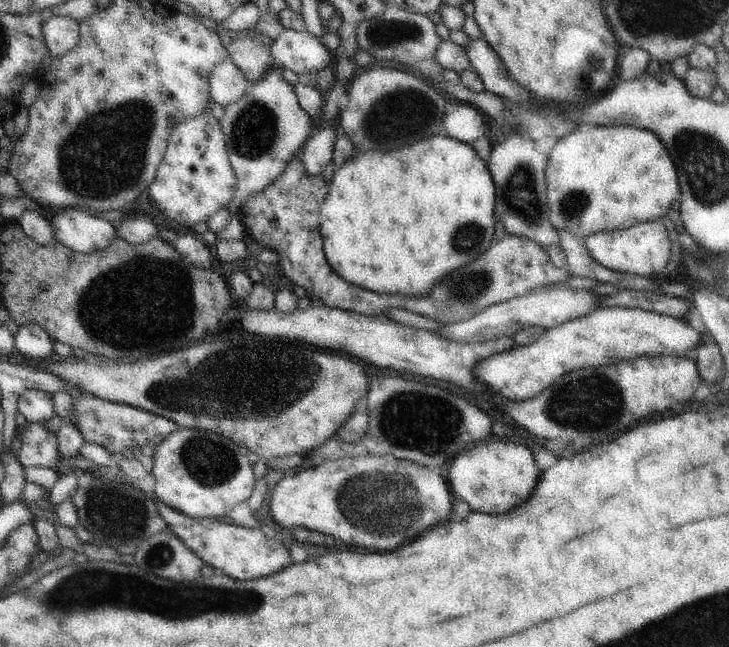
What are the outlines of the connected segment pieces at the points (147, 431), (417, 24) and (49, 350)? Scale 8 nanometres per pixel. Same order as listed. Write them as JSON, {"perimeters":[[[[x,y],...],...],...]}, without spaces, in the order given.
{"perimeters":[[[[78,395],[71,413],[71,421],[82,433],[84,440],[103,446],[117,457],[125,448],[150,446],[155,449],[171,432],[179,426],[166,417],[148,412],[140,407],[117,403],[92,395]]],[[[394,5],[388,6],[380,16],[365,20],[357,28],[359,48],[369,52],[376,62],[398,60],[402,64],[414,65],[418,60],[433,59],[443,41],[436,33],[435,23],[422,13],[411,13]]],[[[28,323],[18,327],[18,332],[16,332],[14,338],[14,348],[20,350],[24,356],[34,360],[51,360],[55,358],[54,341],[39,324]]]]}

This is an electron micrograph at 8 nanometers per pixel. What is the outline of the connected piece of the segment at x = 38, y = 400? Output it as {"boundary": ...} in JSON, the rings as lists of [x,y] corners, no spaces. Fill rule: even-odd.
{"boundary":[[[38,389],[25,390],[18,399],[18,410],[28,423],[47,423],[55,414],[51,396]]]}

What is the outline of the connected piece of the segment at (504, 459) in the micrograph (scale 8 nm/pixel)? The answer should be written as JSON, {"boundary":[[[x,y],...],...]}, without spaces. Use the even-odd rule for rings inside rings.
{"boundary":[[[494,442],[490,446],[478,444],[470,452],[456,456],[450,462],[448,480],[451,492],[456,492],[458,498],[468,502],[474,512],[502,514],[512,510],[512,494],[514,506],[522,504],[526,496],[534,490],[540,478],[540,470],[534,464],[532,451],[522,444],[514,442]]]}

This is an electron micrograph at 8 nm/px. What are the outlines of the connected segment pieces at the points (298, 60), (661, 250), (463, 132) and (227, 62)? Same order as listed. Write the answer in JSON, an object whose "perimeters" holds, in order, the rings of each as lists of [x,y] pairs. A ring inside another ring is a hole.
{"perimeters":[[[[284,29],[271,45],[271,55],[280,68],[293,70],[296,74],[308,74],[308,72],[317,72],[324,70],[330,62],[329,48],[322,44],[320,39],[309,31],[294,31]]],[[[662,218],[637,224],[626,230],[599,232],[589,236],[585,240],[585,247],[589,255],[604,266],[616,272],[630,272],[638,276],[654,278],[660,275],[662,270],[670,262],[671,238],[665,227],[665,220]]],[[[466,103],[446,108],[443,120],[449,136],[466,144],[473,144],[486,132],[486,118],[482,110]]],[[[228,56],[214,67],[209,76],[211,102],[228,105],[238,102],[250,88],[245,74]]]]}

